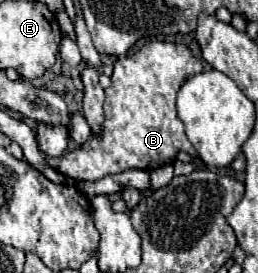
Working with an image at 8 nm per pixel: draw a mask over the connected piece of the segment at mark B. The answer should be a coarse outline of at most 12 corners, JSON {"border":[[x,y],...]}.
{"border":[[183,43],[115,61],[101,135],[59,171],[97,181],[197,155],[175,111]]}

